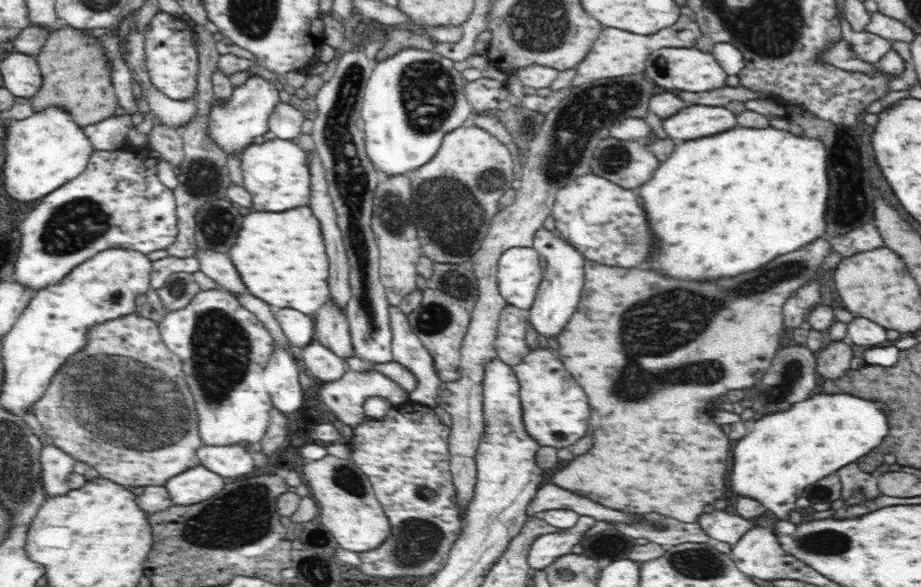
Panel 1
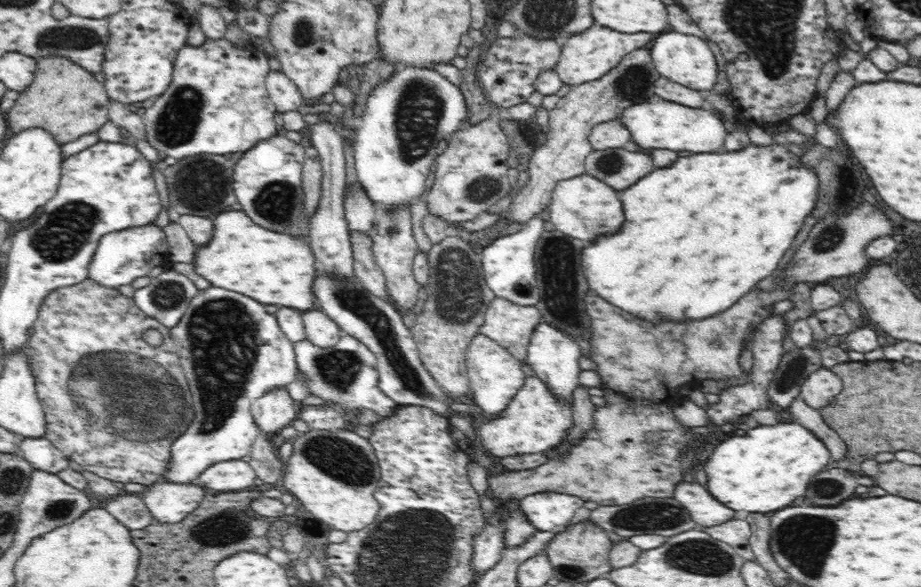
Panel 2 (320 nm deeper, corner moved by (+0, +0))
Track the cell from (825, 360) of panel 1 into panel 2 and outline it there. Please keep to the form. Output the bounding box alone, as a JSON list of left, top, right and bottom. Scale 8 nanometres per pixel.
[799,367,843,410]

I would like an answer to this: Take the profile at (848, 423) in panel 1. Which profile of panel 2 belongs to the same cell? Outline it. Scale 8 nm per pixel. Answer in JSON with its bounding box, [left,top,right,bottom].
[706,423,832,512]

